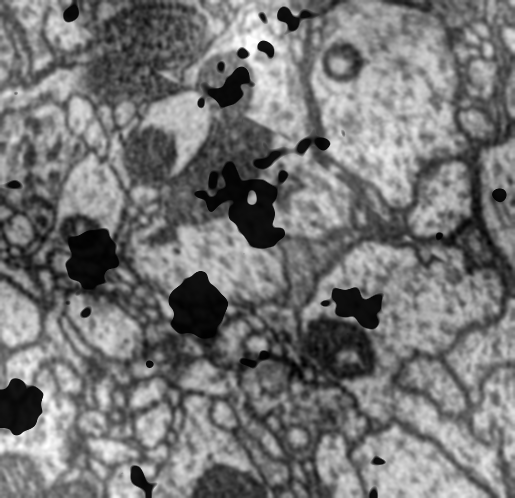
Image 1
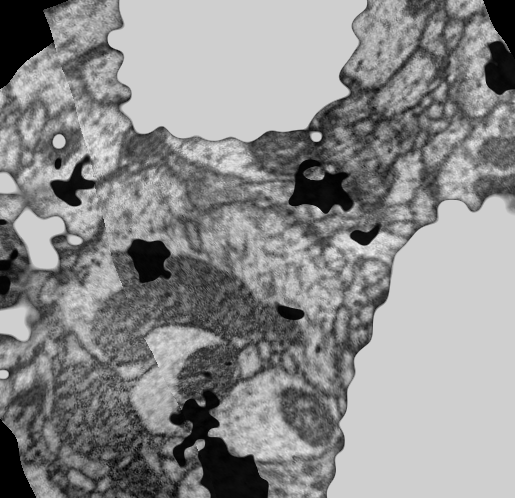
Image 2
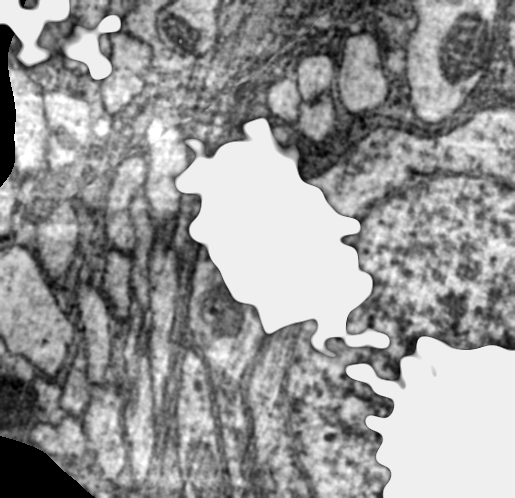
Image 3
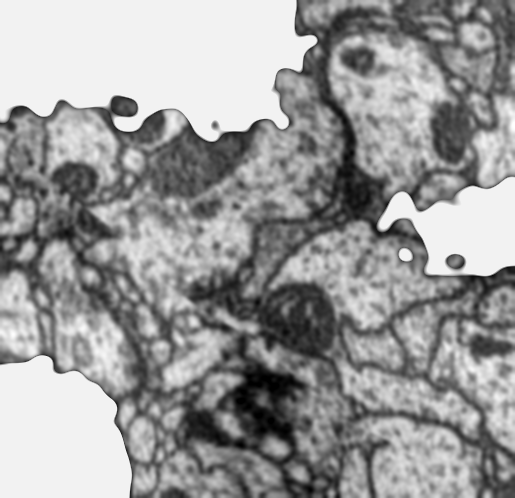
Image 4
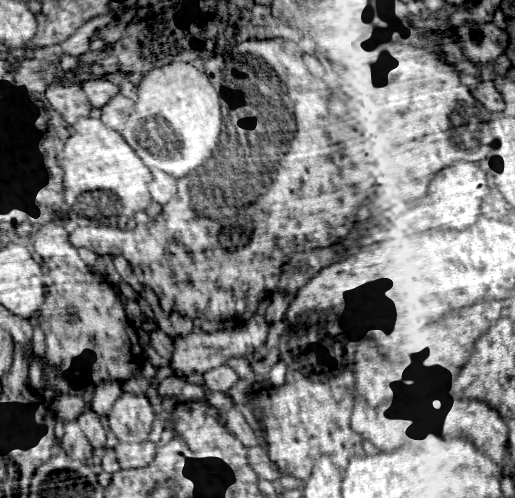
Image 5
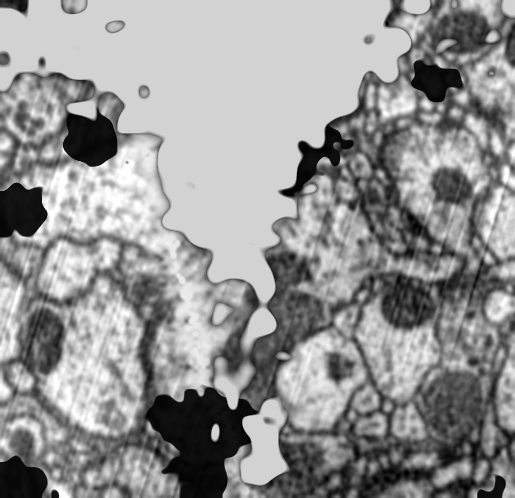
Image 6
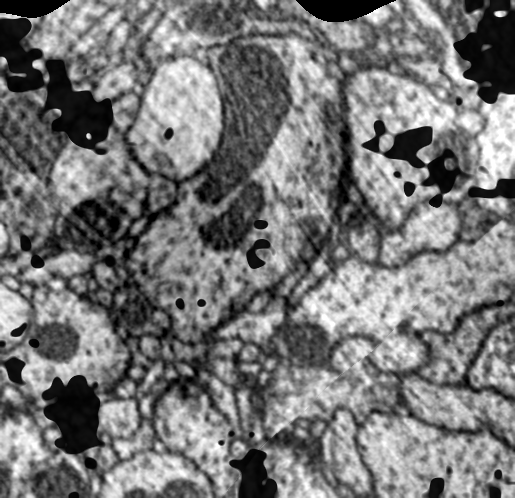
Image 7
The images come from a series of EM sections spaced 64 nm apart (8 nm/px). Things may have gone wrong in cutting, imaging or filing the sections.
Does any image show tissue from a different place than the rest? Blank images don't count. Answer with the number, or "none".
3

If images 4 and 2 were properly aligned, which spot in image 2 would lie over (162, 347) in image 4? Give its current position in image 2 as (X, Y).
(368, 269)

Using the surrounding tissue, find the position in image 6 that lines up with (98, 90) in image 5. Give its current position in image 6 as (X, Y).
(381, 426)

